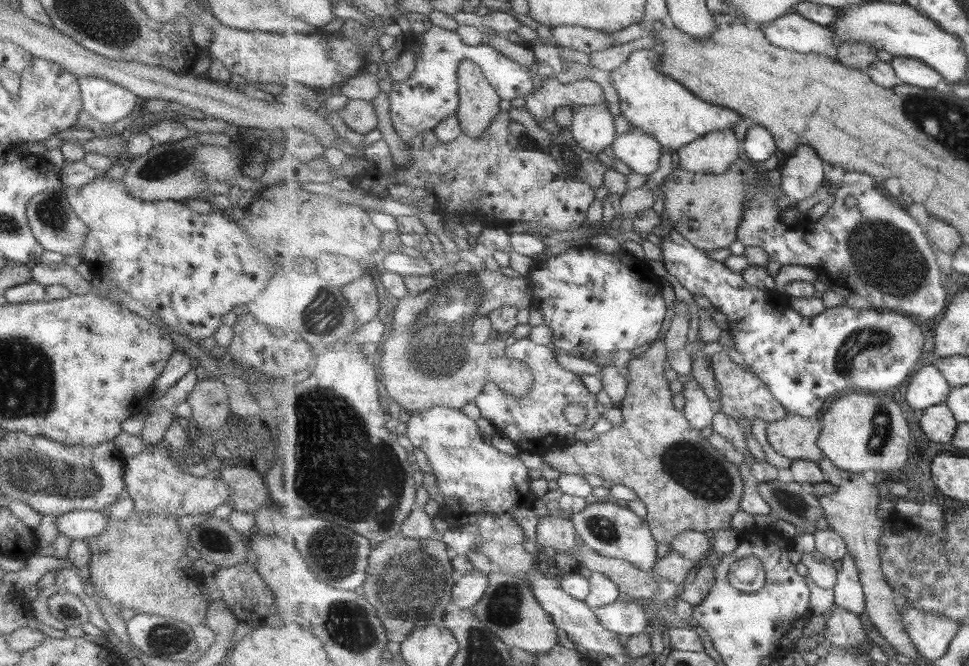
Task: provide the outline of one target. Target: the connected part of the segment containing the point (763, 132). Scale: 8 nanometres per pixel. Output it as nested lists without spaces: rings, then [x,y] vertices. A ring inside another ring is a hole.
[[[758,123],[749,124],[747,135],[743,142],[743,153],[753,162],[762,164],[773,158],[773,154],[780,154],[773,134]]]

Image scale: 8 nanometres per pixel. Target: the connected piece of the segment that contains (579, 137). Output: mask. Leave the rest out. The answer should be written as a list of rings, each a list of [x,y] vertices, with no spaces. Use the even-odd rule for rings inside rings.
[[[603,104],[575,108],[571,129],[575,140],[594,155],[605,152],[618,137],[615,118]]]

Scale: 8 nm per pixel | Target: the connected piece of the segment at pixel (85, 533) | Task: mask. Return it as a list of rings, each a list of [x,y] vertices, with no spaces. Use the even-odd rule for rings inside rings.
[[[73,510],[55,517],[58,534],[71,540],[98,536],[106,527],[109,516],[103,511]]]

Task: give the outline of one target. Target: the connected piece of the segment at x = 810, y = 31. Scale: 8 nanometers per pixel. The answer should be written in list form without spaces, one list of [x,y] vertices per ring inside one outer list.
[[[790,12],[756,26],[766,34],[773,46],[803,54],[825,52],[833,55],[834,32],[830,27],[821,26],[799,13]]]

